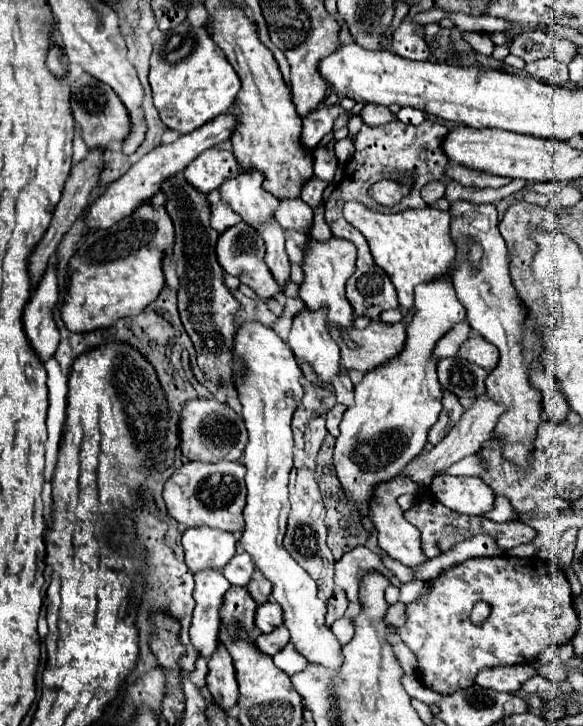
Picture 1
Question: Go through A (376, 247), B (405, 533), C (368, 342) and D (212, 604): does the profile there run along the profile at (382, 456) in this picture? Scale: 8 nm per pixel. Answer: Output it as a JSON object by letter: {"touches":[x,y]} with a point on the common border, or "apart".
{"A":{"touches":[427,282]},"B":{"touches":[375,488]},"C":{"touches":[399,352]},"D":"apart"}

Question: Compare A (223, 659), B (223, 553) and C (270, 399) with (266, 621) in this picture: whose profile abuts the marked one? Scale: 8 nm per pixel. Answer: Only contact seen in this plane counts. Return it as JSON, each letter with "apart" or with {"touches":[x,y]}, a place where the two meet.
{"A":"apart","B":"apart","C":{"touches":[282,611]}}

